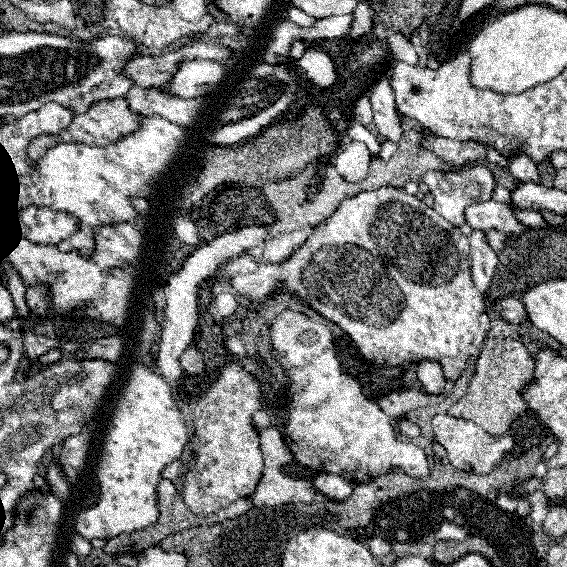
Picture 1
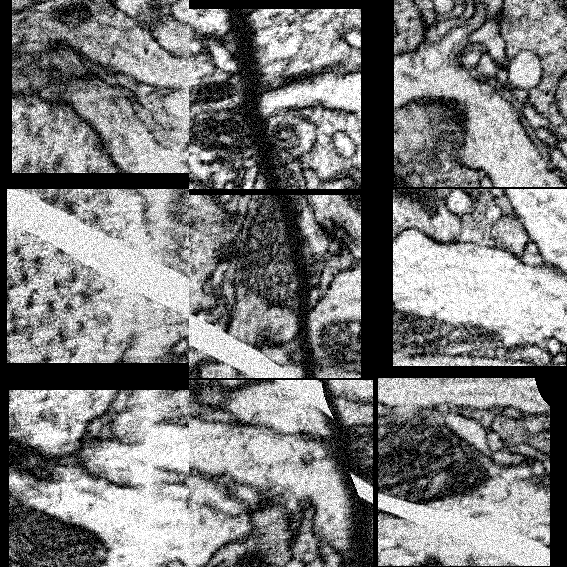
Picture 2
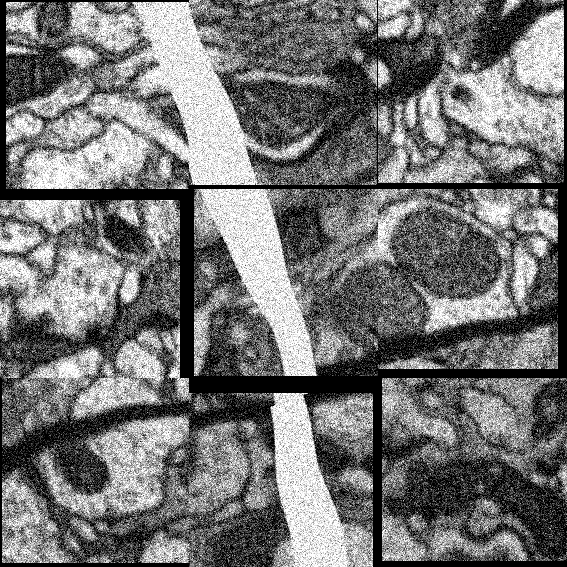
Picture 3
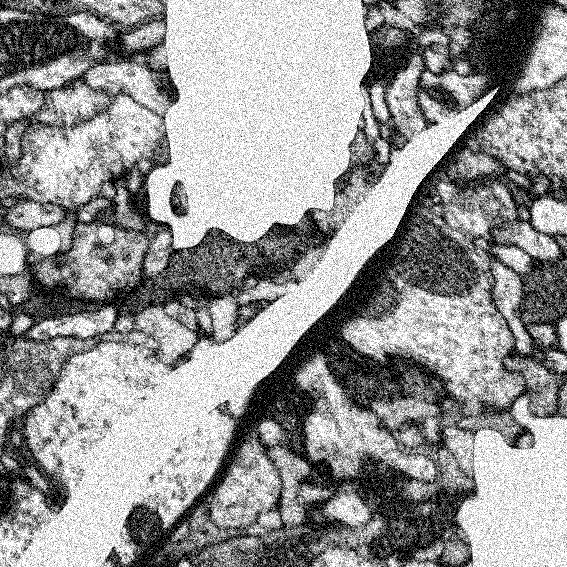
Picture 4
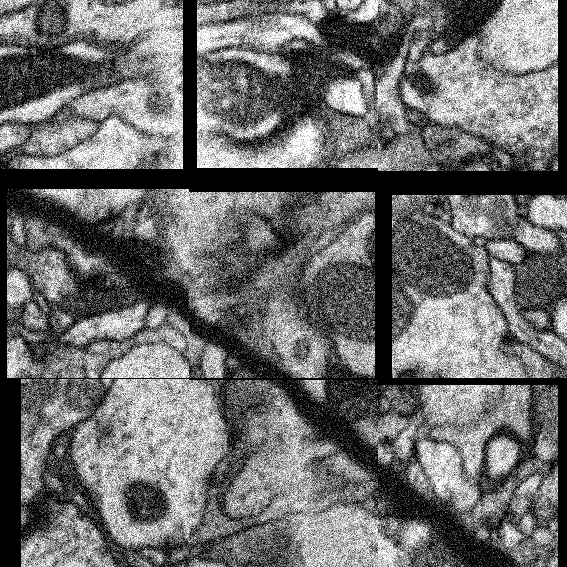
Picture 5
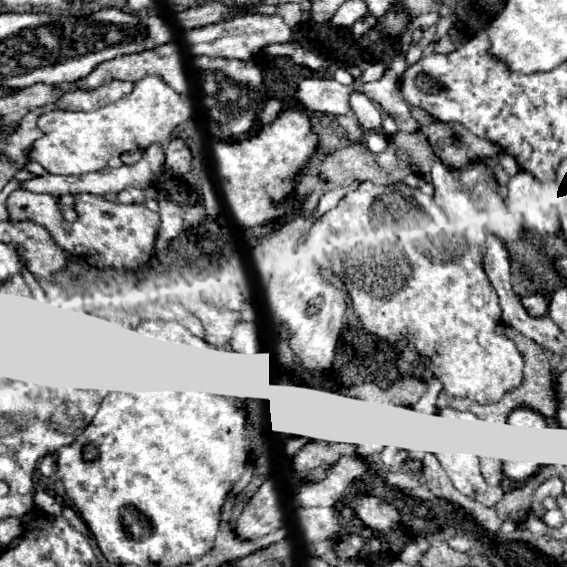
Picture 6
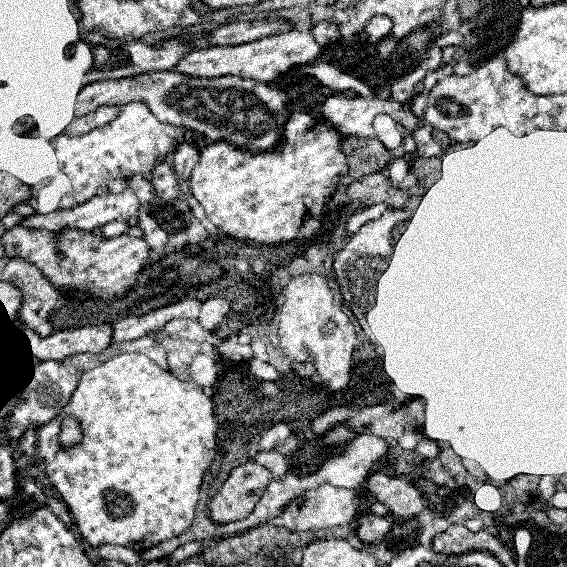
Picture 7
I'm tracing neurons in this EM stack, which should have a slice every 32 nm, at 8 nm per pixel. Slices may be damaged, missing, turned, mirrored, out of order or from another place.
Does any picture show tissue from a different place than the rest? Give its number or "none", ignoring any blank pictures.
2

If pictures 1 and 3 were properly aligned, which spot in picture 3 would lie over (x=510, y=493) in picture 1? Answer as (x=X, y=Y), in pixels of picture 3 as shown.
(x=539, y=468)

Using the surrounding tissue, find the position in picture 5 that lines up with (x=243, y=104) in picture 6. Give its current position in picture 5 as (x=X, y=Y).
(x=269, y=100)

